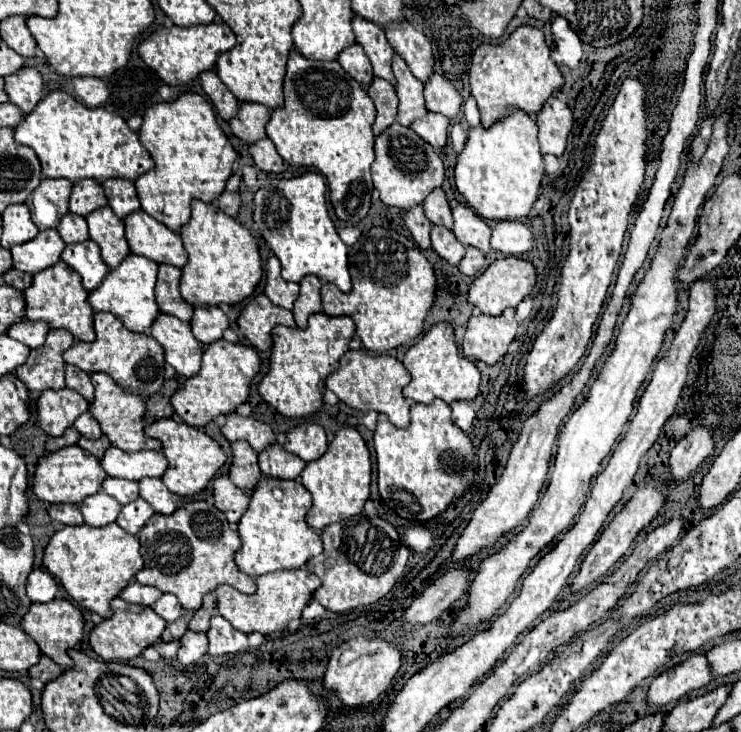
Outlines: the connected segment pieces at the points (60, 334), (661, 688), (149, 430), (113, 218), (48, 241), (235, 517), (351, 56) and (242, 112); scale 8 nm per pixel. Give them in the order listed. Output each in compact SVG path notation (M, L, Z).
M50 330L48 338L46 338L46 344L30 352L26 364L16 370L16 376L26 384L26 388L30 392L42 392L42 390L48 390L48 388L52 388L52 390L64 388L66 386L66 382L64 382L64 366L66 364L62 360L62 354L72 344L74 344L74 336L70 332L66 332L66 330Z
M690 656L680 666L662 672L648 688L646 704L650 708L664 706L686 698L690 692L706 686L710 682L710 666L706 656Z
M162 418L146 426L146 434L162 442L162 450L170 462L170 468L162 476L162 482L172 494L178 494L178 496L194 496L202 492L228 460L226 452L218 446L218 442L214 442L206 432L188 426L178 418Z
M108 206L88 214L86 222L90 228L90 238L102 250L102 260L110 268L116 268L130 254L124 236L124 222Z
M44 230L34 240L12 248L14 268L28 274L38 274L60 262L62 248L66 248L66 244L62 244L62 238L58 236L58 232Z
M216 476L214 478L214 504L220 512L224 512L226 520L230 524L238 524L242 514L246 512L250 504L250 496L244 494L244 490L236 488L228 476Z
M360 44L344 48L344 52L338 56L338 62L358 84L362 84L362 86L370 86L372 84L372 80L374 80L372 64L370 64L370 60L364 54Z
M242 102L236 118L230 120L230 128L236 138L240 138L246 144L254 144L260 138L266 138L264 126L270 120L270 110L262 104Z

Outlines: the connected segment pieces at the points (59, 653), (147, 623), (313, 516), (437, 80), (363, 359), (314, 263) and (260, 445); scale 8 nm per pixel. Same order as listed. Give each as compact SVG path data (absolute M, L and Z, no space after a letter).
M52 600L46 604L32 604L32 608L28 610L28 614L22 620L22 630L26 630L26 634L38 642L42 654L50 656L56 664L60 664L62 668L68 670L74 666L72 658L68 656L68 650L78 646L84 636L84 616L80 612L80 608L76 608L68 600Z
M122 598L112 600L112 618L106 618L102 624L94 626L90 632L90 644L94 652L102 660L130 660L140 656L140 652L152 644L156 644L166 628L166 620L162 620L150 606L138 606L138 604L126 604Z
M354 428L338 430L328 446L326 456L308 462L302 472L302 484L314 498L314 504L306 516L308 526L314 530L322 530L328 524L362 514L364 504L370 498L370 480L372 480L372 460L362 436Z
M434 74L424 86L424 98L426 98L426 108L430 112L438 112L450 120L458 116L464 102L460 92L438 74Z
M362 350L348 352L336 372L326 378L326 386L350 408L362 412L382 412L394 426L406 428L410 424L410 404L402 396L402 388L410 382L410 372L406 372L404 364L394 356L374 356Z
M316 172L296 178L270 176L254 196L254 228L282 262L282 278L300 282L304 276L318 276L322 282L336 284L342 292L352 290L348 272L348 248L340 240L326 208L326 184Z
M236 412L226 416L226 424L222 426L222 432L230 442L246 440L256 452L262 452L268 446L276 444L276 436L268 424L254 418L238 416Z

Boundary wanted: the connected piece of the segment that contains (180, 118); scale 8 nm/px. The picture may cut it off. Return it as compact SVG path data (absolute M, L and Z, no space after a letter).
M182 94L174 102L152 104L144 114L140 142L156 162L154 170L134 182L142 210L174 232L188 224L192 200L214 202L232 176L236 152L218 126L212 104L200 94Z

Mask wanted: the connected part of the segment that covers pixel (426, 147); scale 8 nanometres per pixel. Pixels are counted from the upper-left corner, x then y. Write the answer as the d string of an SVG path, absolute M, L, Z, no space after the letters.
M394 122L386 132L382 132L382 134L376 138L374 150L376 150L376 160L374 160L374 164L372 164L372 180L374 180L374 188L380 192L380 200L382 200L386 206L396 206L396 208L400 208L400 210L410 210L410 208L422 204L424 198L426 198L434 188L440 188L442 182L444 182L444 178L446 178L446 176L444 176L444 172L446 172L444 162L442 162L442 158L434 152L434 148L432 148L428 142L424 142L414 130L398 124L398 122Z

